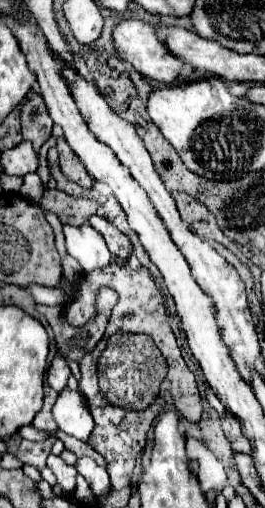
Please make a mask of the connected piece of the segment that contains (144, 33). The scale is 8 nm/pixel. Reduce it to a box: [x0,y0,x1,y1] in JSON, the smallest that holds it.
[113,19,183,83]

